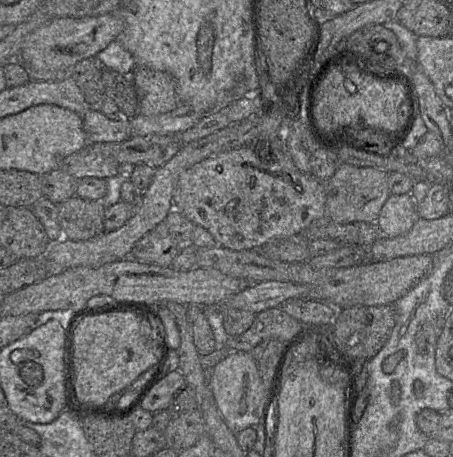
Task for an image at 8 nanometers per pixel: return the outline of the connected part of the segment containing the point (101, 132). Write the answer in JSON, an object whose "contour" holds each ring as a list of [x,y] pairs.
{"contour":[[[90,108],[82,121],[90,143],[121,142],[131,137],[129,117],[111,120],[101,111]]]}

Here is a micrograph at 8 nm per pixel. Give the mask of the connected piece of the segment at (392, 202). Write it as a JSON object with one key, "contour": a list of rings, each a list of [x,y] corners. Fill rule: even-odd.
{"contour":[[[410,193],[390,195],[376,220],[383,238],[393,238],[408,232],[419,218],[417,205]]]}

